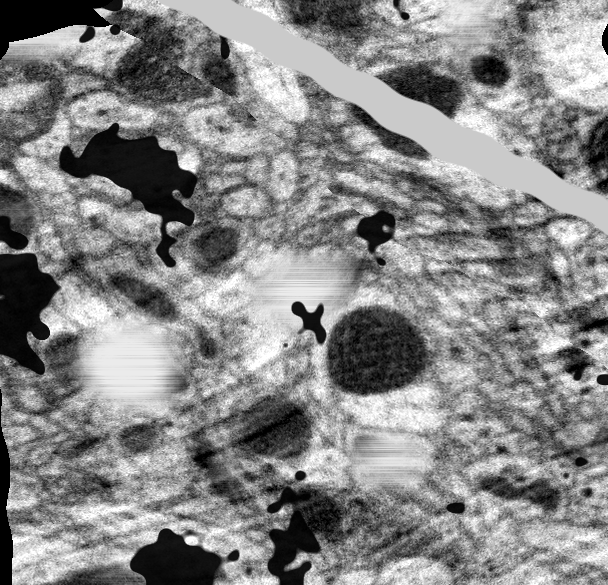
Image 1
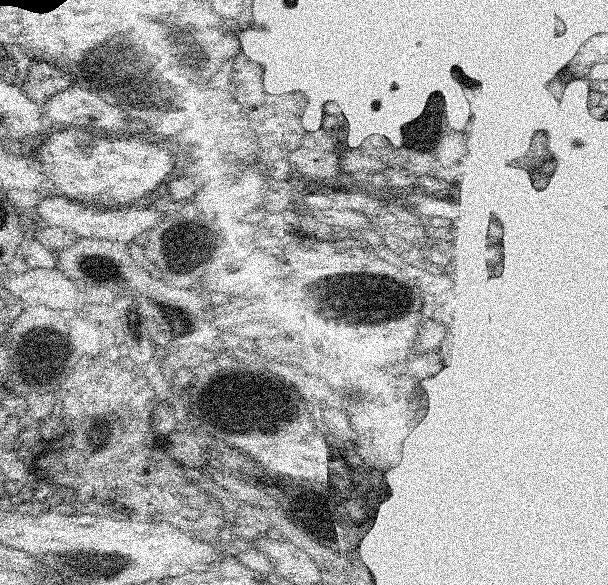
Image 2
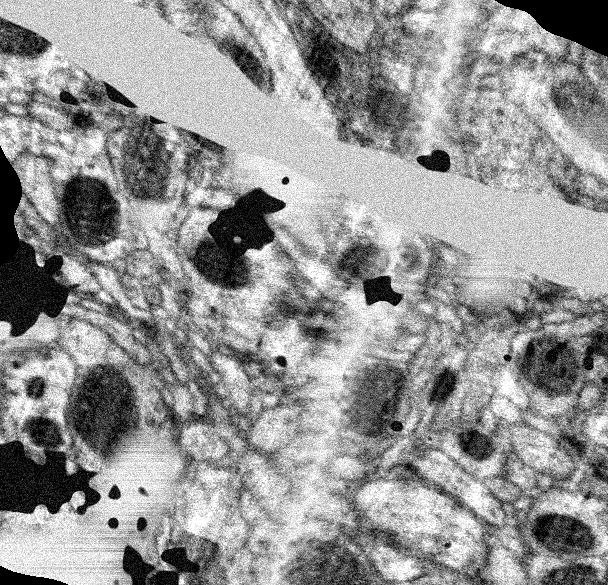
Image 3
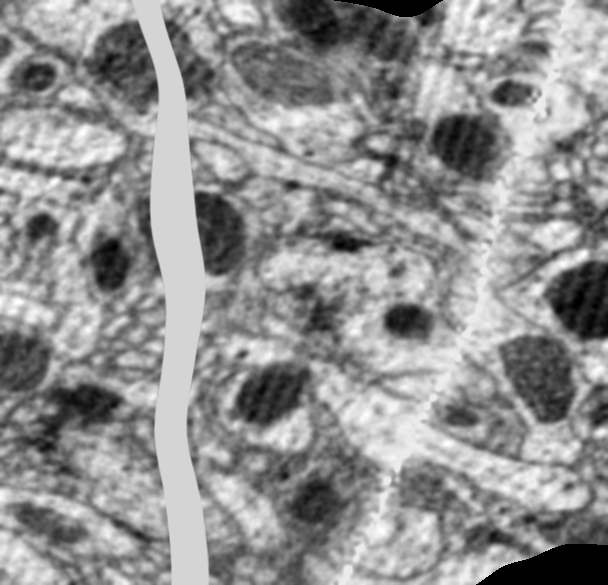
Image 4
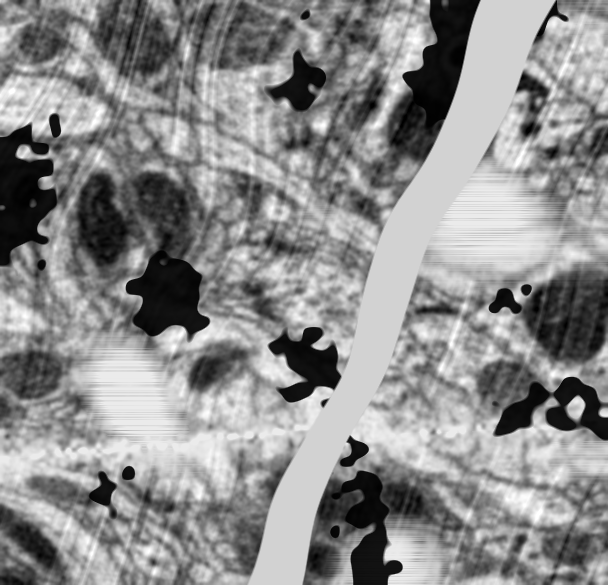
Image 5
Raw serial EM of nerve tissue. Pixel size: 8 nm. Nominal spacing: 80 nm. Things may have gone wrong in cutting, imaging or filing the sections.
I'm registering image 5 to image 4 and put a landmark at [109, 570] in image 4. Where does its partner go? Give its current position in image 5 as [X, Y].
[133, 539]

